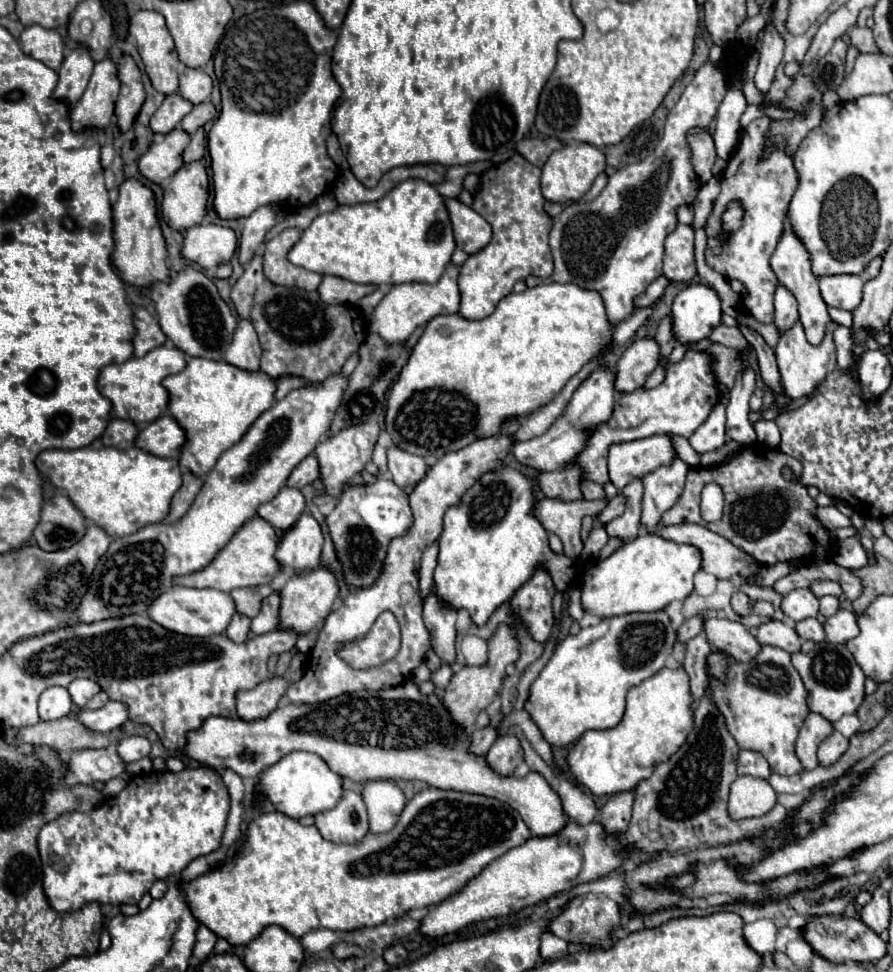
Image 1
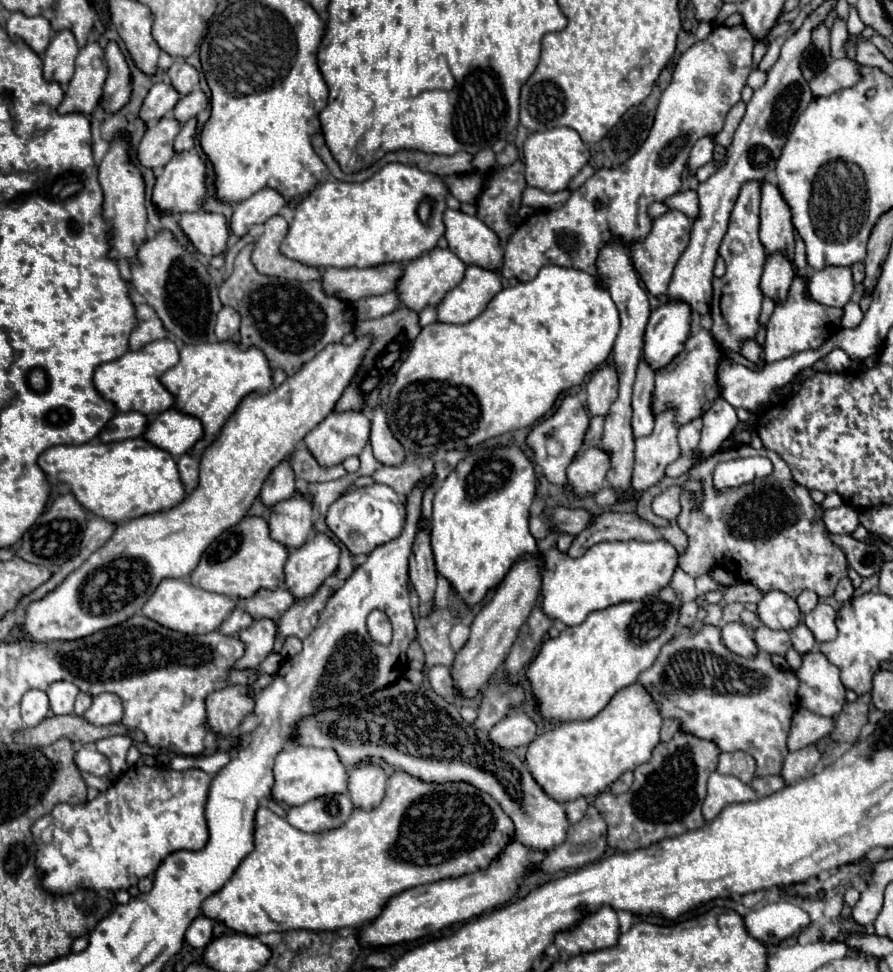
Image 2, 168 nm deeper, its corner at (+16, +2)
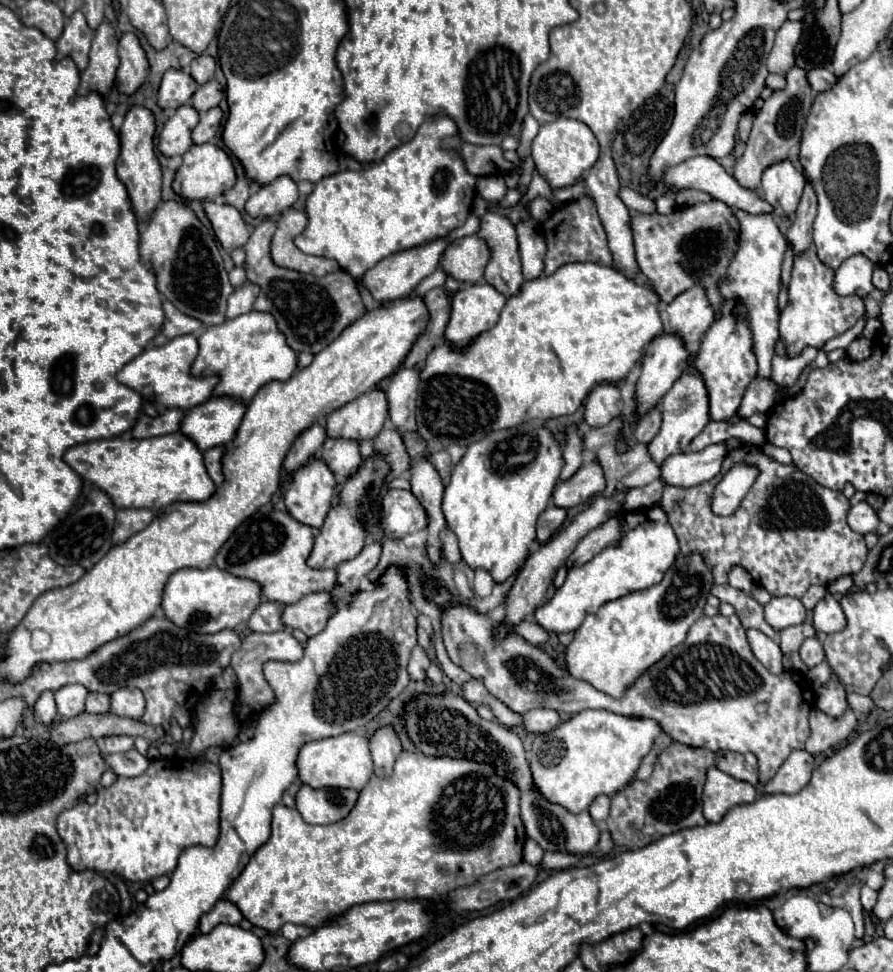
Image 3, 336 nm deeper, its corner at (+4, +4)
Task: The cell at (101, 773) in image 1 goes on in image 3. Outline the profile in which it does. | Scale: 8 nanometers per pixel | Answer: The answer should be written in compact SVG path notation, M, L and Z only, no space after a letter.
M136 748L128 750L124 754L108 754L108 756L104 756L104 760L112 772L116 772L118 776L126 776L126 778L140 776L150 764L150 760L146 756L142 756Z

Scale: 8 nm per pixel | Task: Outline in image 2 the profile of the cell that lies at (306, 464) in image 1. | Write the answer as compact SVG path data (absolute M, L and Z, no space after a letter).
M298 448L296 452L292 452L292 456L288 458L296 480L306 480L306 482L324 482L324 480L338 480L346 474L344 466L332 466L332 468L320 468L318 462L314 460L314 456L306 450L306 448Z

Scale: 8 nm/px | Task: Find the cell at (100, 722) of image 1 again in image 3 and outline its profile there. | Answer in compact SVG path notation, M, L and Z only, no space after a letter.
M120 688L112 694L110 700L110 712L128 716L128 718L142 718L146 710L146 700L144 694L138 688Z

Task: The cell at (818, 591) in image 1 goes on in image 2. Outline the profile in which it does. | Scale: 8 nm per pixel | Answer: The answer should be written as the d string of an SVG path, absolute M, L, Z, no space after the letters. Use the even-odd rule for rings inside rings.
M748 444L720 450L712 454L708 460L696 464L684 476L664 478L660 484L644 492L638 498L638 508L636 508L638 516L642 516L654 526L666 526L668 520L656 516L650 504L666 488L682 486L686 478L706 480L706 510L694 510L690 494L688 492L680 494L682 512L678 514L676 522L688 534L690 542L684 558L678 560L678 566L686 574L696 578L708 574L714 566L724 566L724 568L734 568L740 580L754 584L764 594L770 590L786 592L792 598L798 598L798 594L804 590L814 590L820 598L834 594L838 580L846 576L846 568L848 568L846 556L844 552L840 552L840 548L836 548L828 540L826 528L822 526L822 508L820 506L816 508L808 490L802 486L802 498L796 496L798 484L792 480L788 464L784 464L784 460L776 452L768 448L754 450ZM756 454L762 454L772 460L774 474L770 474L764 480L756 480L752 484L742 484L738 488L728 488L728 490L714 488L712 474L716 464L734 458L756 456ZM798 508L800 508L800 520L798 520ZM816 516L818 522L812 522Z

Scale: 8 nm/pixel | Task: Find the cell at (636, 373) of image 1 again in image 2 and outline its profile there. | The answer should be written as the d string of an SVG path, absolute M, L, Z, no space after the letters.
M604 364L600 366L588 386L586 386L586 408L592 416L608 414L610 404L616 400L618 396L618 372L616 372L616 364Z

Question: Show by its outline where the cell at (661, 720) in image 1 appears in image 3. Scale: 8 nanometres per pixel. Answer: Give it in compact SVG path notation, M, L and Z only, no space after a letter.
M584 710L534 738L530 754L532 784L544 800L580 814L588 810L596 796L614 796L634 780L642 758L650 752L660 732L660 726L648 718L624 718L608 710Z

